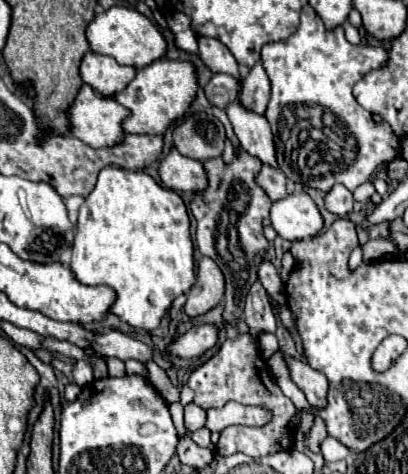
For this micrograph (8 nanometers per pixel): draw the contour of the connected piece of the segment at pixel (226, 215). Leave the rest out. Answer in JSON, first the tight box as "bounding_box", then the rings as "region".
{"bounding_box":[191,151,271,329],"region":[[[241,151],[241,157],[237,157],[229,167],[223,165],[223,159],[211,159],[211,161],[205,161],[203,165],[209,173],[209,187],[203,193],[197,193],[191,201],[191,211],[197,219],[197,237],[195,237],[197,239],[197,249],[201,251],[201,255],[213,259],[219,265],[219,269],[223,271],[223,275],[225,275],[223,323],[225,323],[225,329],[237,329],[237,323],[243,315],[247,291],[257,277],[257,269],[259,269],[259,265],[263,261],[263,255],[265,255],[265,249],[269,245],[269,241],[263,235],[261,221],[263,221],[263,217],[269,215],[271,201],[265,195],[265,191],[253,181],[253,177],[261,169],[261,165],[259,165],[259,161],[255,161],[255,157]]]}

